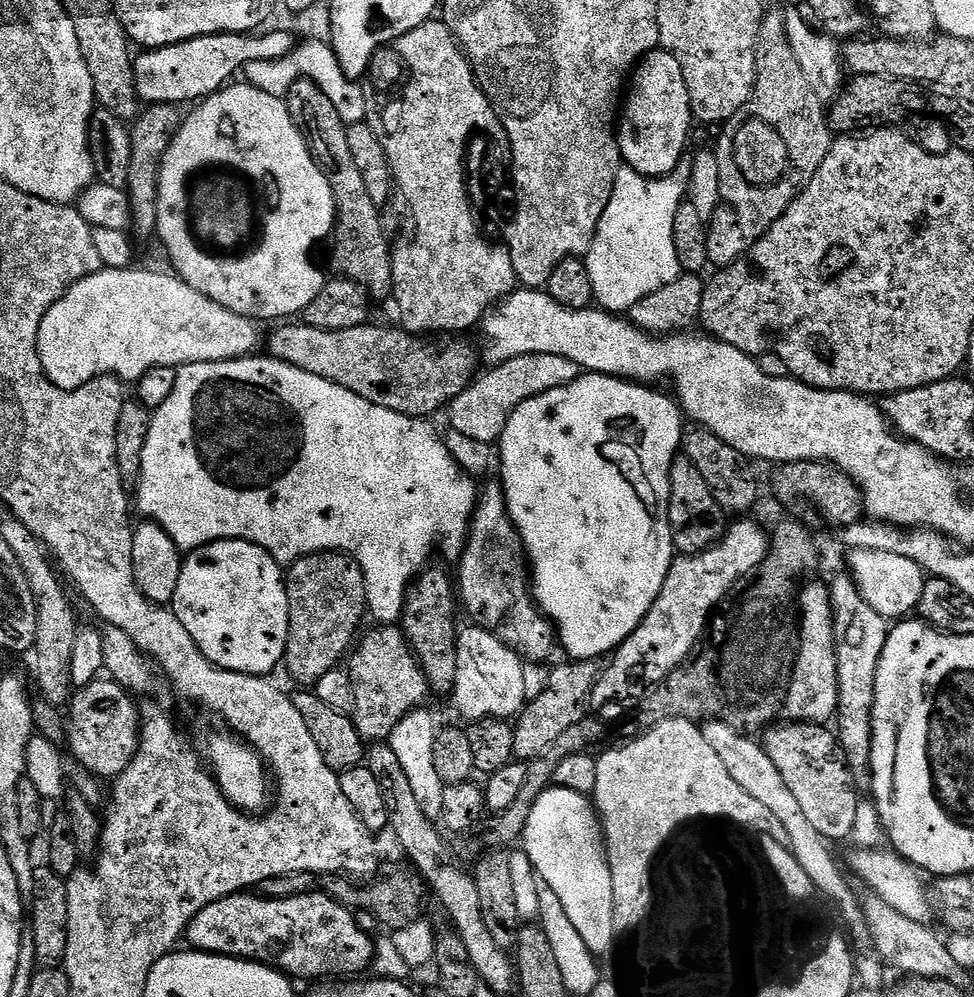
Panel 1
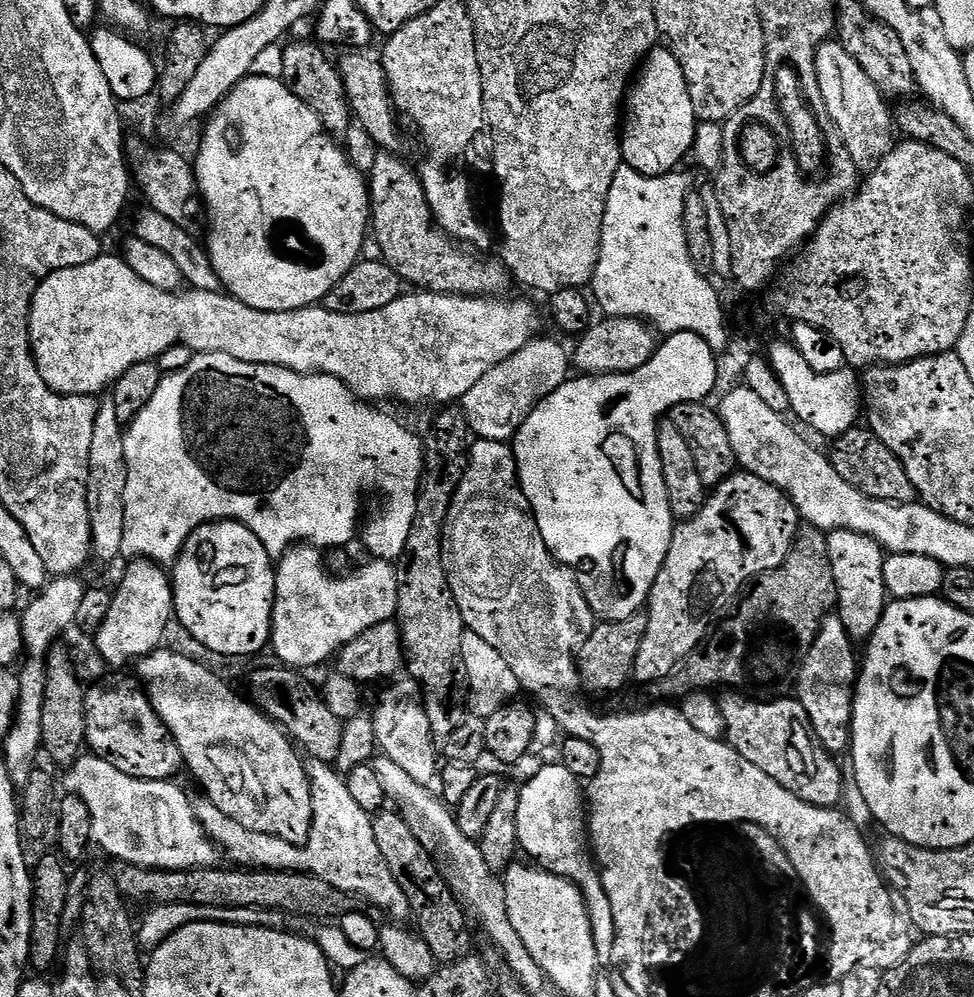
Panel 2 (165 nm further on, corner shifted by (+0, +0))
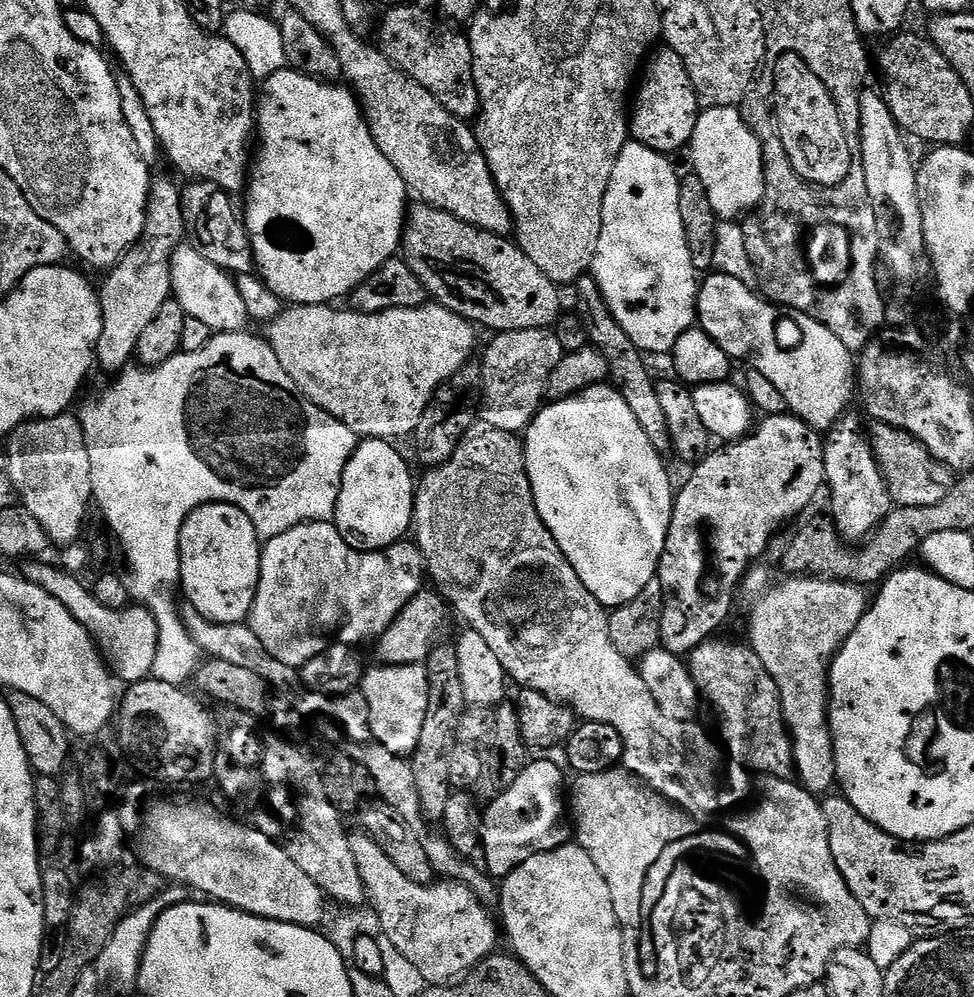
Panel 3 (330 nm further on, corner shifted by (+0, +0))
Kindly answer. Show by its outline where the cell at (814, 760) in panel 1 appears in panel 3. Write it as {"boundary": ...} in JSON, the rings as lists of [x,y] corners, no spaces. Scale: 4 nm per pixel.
{"boundary":[[[720,639],[703,640],[687,657],[686,663],[697,688],[706,697],[707,703],[708,700],[712,703],[712,708],[716,711],[716,720],[720,723],[721,737],[719,736],[719,739],[722,744],[722,739],[724,739],[723,747],[726,752],[726,747],[728,747],[729,752],[727,755],[753,773],[777,776],[780,780],[792,780],[797,775],[795,751],[792,749],[792,738],[780,705],[780,686],[778,681],[772,677],[771,667],[762,662],[755,647],[747,643],[746,645],[735,644],[732,640]]]}

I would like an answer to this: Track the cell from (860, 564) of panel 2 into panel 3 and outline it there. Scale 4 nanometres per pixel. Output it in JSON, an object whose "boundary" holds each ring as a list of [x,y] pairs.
{"boundary":[[[852,414],[845,415],[827,433],[824,440],[826,492],[832,495],[830,515],[841,537],[848,542],[864,542],[892,513],[893,503],[888,480],[867,438],[865,425]]]}

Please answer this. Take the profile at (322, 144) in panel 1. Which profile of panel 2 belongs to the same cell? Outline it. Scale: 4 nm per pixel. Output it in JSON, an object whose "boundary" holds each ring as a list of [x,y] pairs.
{"boundary":[[[311,42],[312,44],[288,44],[285,43],[283,45],[284,53],[282,54],[282,79],[284,85],[288,87],[289,90],[293,92],[298,98],[302,98],[302,102],[306,102],[306,106],[310,106],[310,110],[314,110],[314,114],[318,114],[318,118],[322,122],[322,126],[324,127],[325,132],[331,134],[333,137],[340,138],[340,135],[343,134],[344,131],[347,130],[348,127],[353,127],[354,117],[352,115],[352,107],[348,104],[348,99],[346,98],[346,94],[344,93],[344,83],[342,82],[342,78],[340,77],[339,67],[335,63],[332,64],[328,61],[328,56],[323,47],[319,43]]]}

